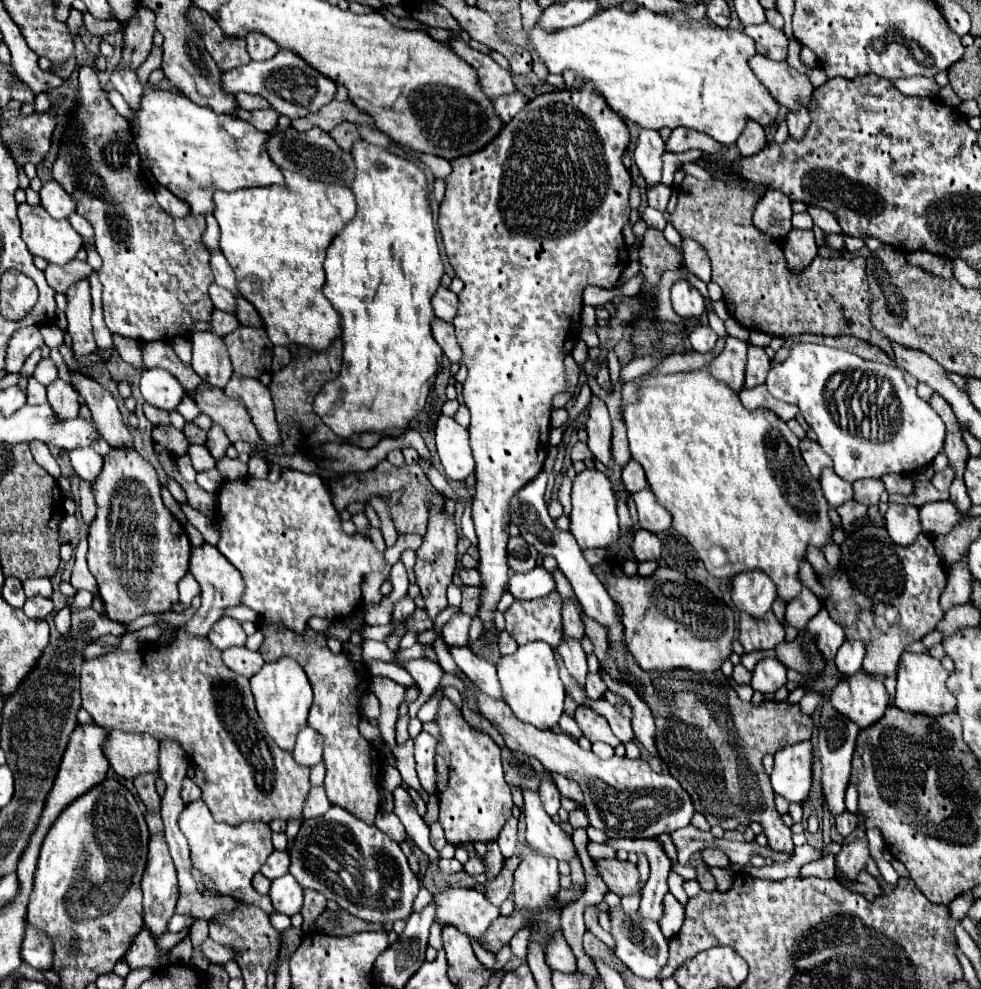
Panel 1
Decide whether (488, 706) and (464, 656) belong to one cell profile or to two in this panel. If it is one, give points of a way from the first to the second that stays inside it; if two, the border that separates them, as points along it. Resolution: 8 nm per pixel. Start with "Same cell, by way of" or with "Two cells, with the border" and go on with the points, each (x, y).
Two cells, with the border (471, 682), (474, 682), (483, 692), (486, 692), (486, 695), (490, 695), (490, 697), (495, 697), (496, 699), (502, 700)

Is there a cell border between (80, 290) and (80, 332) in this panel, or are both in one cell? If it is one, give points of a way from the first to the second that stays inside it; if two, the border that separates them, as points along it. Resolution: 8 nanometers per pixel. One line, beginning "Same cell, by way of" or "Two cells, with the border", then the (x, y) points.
Same cell, by way of (78, 311)

